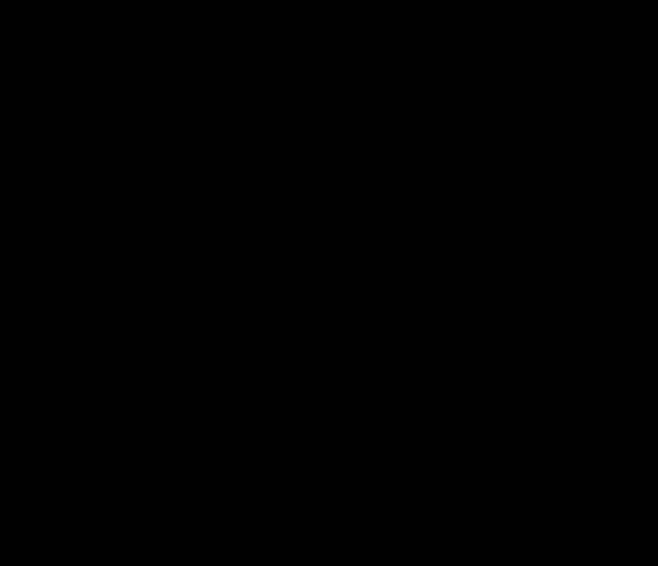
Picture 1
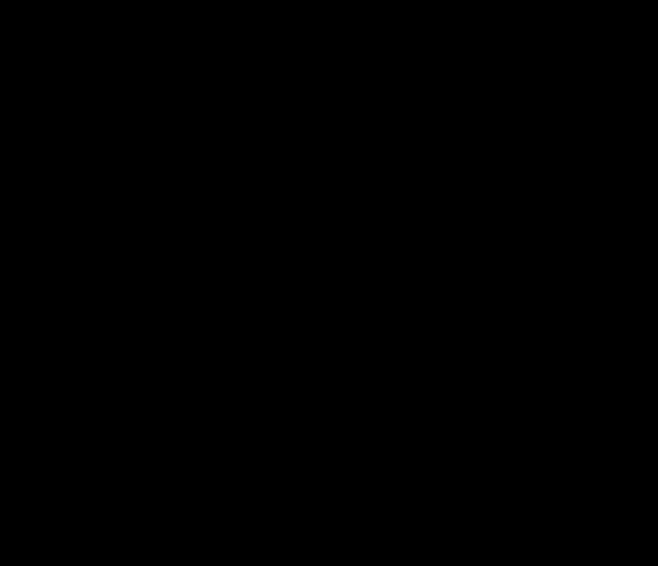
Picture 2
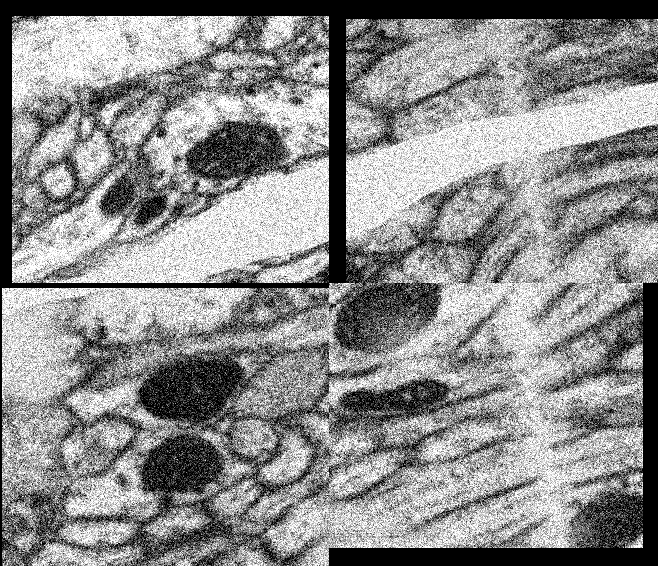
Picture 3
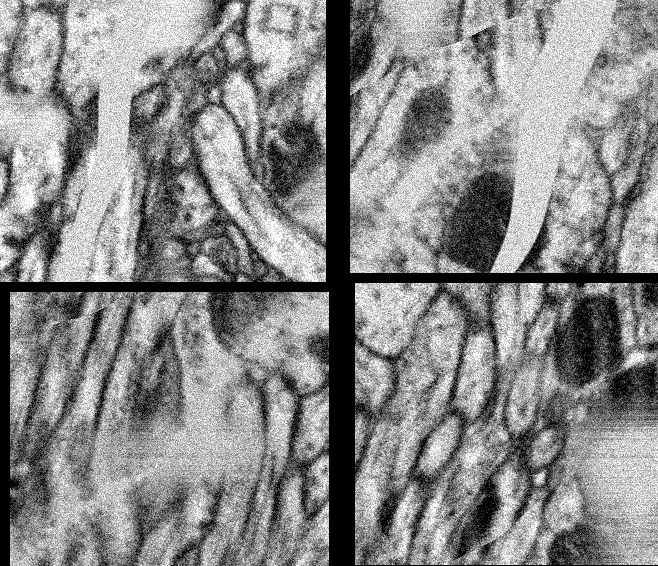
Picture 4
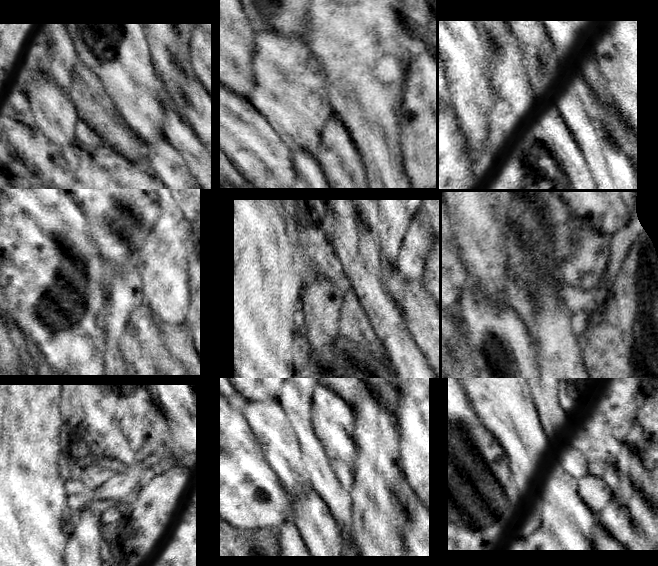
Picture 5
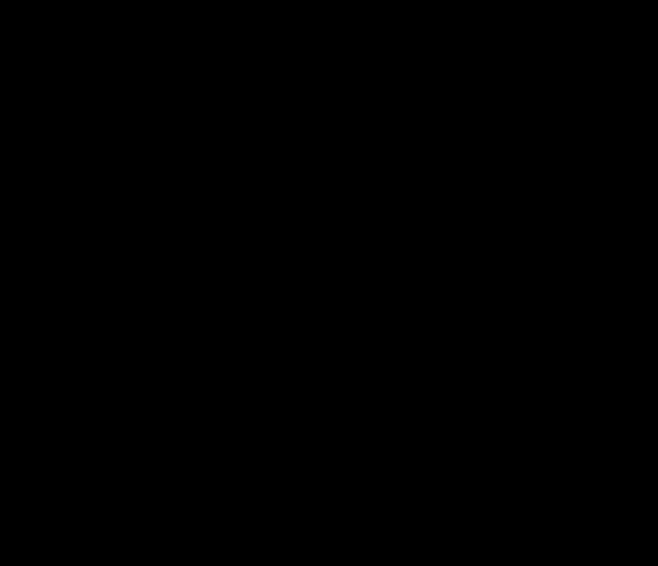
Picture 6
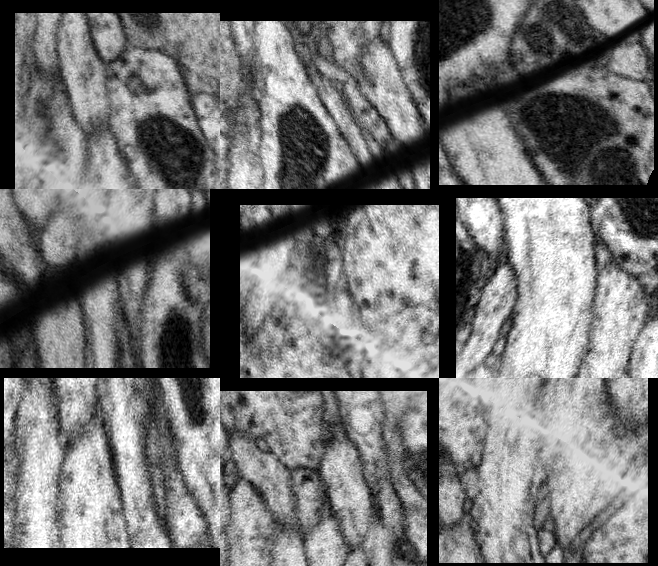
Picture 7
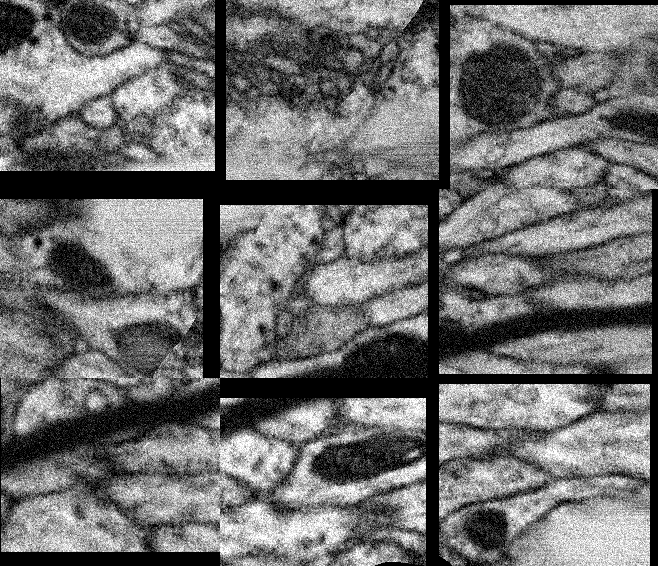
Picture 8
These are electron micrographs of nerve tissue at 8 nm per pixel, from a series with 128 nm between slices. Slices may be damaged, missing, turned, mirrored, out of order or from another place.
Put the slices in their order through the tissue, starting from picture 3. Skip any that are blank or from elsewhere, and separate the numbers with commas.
3, 4, 7, 5, 8

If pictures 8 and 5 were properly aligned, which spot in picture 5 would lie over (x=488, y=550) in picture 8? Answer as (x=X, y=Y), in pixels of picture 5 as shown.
(x=600, y=236)

